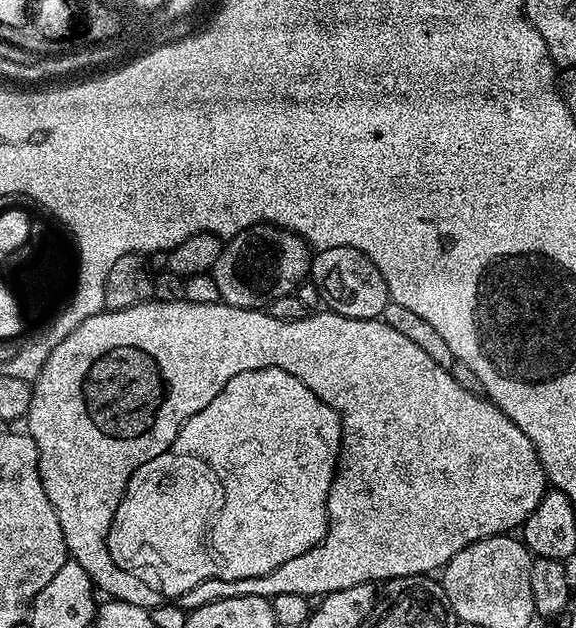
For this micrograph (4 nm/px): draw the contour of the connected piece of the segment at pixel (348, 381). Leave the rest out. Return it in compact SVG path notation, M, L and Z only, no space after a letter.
M152 298L147 303L140 303L122 311L102 309L96 315L87 317L74 331L67 333L67 337L63 337L63 341L59 341L55 349L51 349L51 357L47 357L47 365L43 365L43 369L32 384L33 396L27 416L27 424L29 423L27 433L39 449L39 477L43 481L47 501L51 501L55 509L55 517L59 517L59 529L63 529L63 541L69 550L69 558L83 565L83 569L87 569L87 577L91 577L93 586L98 592L106 591L109 599L127 601L127 605L139 605L146 609L161 604L163 600L158 591L151 589L151 585L139 581L139 577L131 577L131 573L119 569L119 565L111 561L111 553L107 549L107 537L113 524L115 509L119 509L119 501L127 489L127 481L133 471L139 469L139 465L167 451L176 440L176 435L181 432L182 425L193 414L199 413L211 401L215 401L215 397L231 377L244 371L254 371L264 367L283 369L299 377L299 381L303 381L303 385L307 385L311 393L315 393L324 403L331 405L331 409L335 409L341 417L339 462L337 471L333 474L333 484L325 506L327 512L325 540L315 545L315 549L287 561L287 565L279 565L279 569L263 577L251 577L239 581L226 579L206 581L205 587L197 587L197 591L179 600L181 606L186 609L202 607L216 599L230 599L244 595L258 595L268 600L272 600L273 596L279 593L299 593L306 597L320 597L336 591L346 591L351 589L351 585L376 584L377 579L388 581L408 575L437 573L449 564L451 557L455 557L459 549L467 549L467 545L492 535L516 532L525 519L531 517L535 505L539 505L539 501L545 496L547 490L545 470L535 453L535 445L527 441L527 433L523 433L523 429L519 429L519 425L515 425L515 421L511 421L511 417L501 412L488 397L467 393L467 389L463 389L463 385L455 381L452 370L435 365L435 361L431 361L431 357L427 357L427 353L423 353L423 349L419 349L415 341L407 341L403 333L395 333L395 329L391 329L391 325L387 325L381 319L352 319L337 315L328 309L321 309L316 313L306 313L299 321L279 321L271 317L265 309L232 307L222 302L195 305L186 299L164 303L161 299Z

